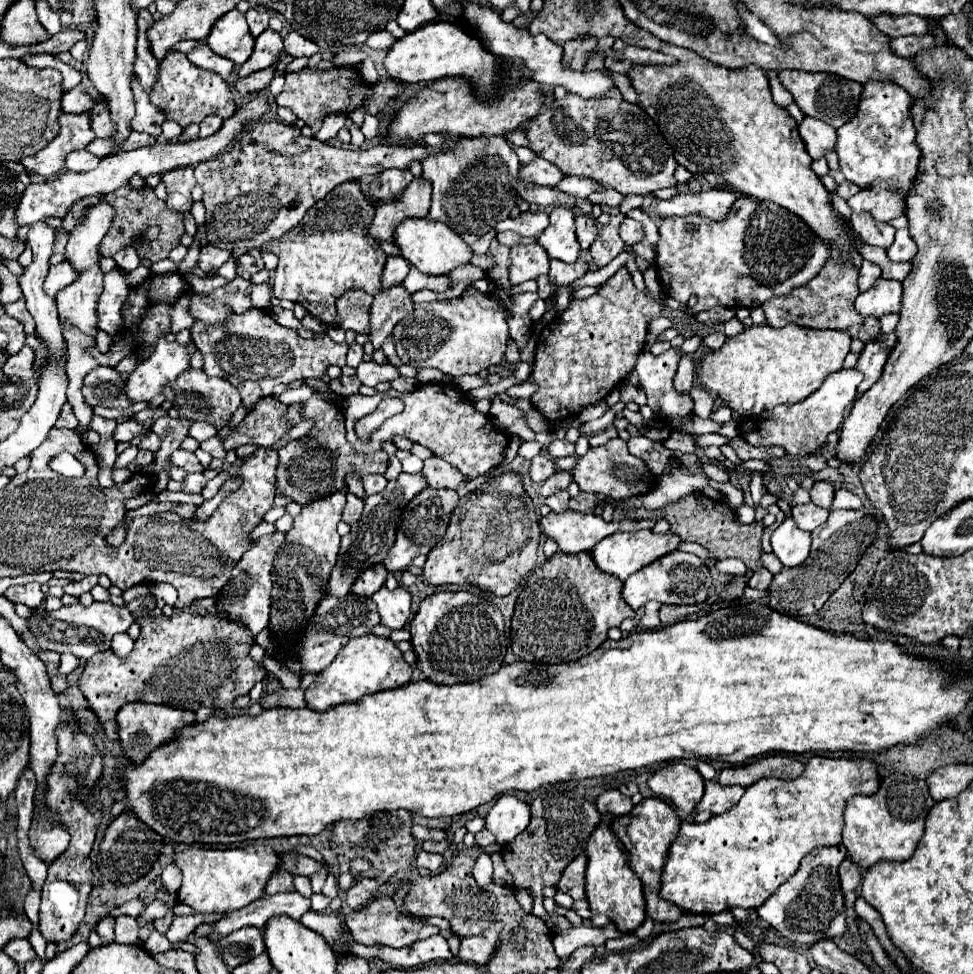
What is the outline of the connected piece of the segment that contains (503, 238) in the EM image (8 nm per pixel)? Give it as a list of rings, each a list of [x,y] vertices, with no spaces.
[[[507,230],[507,232],[499,232],[497,234],[497,240],[499,240],[499,244],[503,244],[503,246],[515,246],[515,244],[531,244],[531,242],[535,242],[533,238],[525,238],[525,236],[521,236],[521,234],[517,234],[517,232],[511,232],[511,230]]]

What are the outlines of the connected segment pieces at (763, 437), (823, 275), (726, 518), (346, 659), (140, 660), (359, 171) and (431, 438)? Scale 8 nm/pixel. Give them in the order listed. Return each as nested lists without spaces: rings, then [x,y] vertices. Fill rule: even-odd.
[[[855,368],[833,372],[823,380],[821,388],[815,390],[805,400],[797,404],[777,406],[759,416],[743,418],[739,422],[739,436],[751,446],[781,446],[789,456],[797,456],[797,458],[811,456],[825,444],[827,436],[841,426],[845,408],[857,398],[857,384],[861,380],[863,376]]]
[[[831,256],[823,270],[805,286],[793,288],[789,296],[783,298],[771,298],[761,308],[765,310],[767,324],[773,328],[783,328],[791,322],[805,326],[805,328],[833,328],[833,330],[847,330],[851,338],[857,338],[861,342],[869,342],[879,334],[879,320],[877,318],[865,318],[859,312],[855,312],[855,296],[857,296],[857,276],[859,268],[851,262],[839,260],[837,256]]]
[[[691,494],[685,496],[683,500],[675,502],[675,504],[667,504],[661,510],[655,512],[647,512],[643,508],[629,512],[629,518],[633,520],[641,520],[641,518],[653,518],[653,516],[663,516],[669,524],[671,524],[671,532],[675,532],[677,536],[681,536],[681,540],[689,540],[689,542],[699,542],[703,544],[717,560],[723,558],[739,558],[745,562],[745,566],[749,570],[755,570],[761,566],[761,534],[763,534],[763,524],[761,522],[753,522],[749,526],[741,526],[735,518],[735,512],[727,506],[727,502],[715,502],[703,494]]]
[[[365,634],[351,638],[337,654],[337,658],[317,676],[317,680],[305,690],[305,700],[311,710],[327,710],[339,704],[359,702],[367,694],[379,690],[399,688],[411,680],[411,666],[403,660],[403,654],[389,638]]]
[[[179,612],[171,618],[137,618],[137,622],[141,624],[141,636],[135,640],[133,652],[125,658],[117,658],[111,650],[97,652],[87,660],[79,680],[79,688],[107,734],[117,732],[115,716],[127,702],[143,700],[181,710],[197,710],[199,706],[231,708],[237,696],[249,694],[253,684],[265,678],[265,672],[249,656],[253,636],[237,622],[191,612]],[[197,642],[199,652],[193,652]]]
[[[259,122],[251,130],[243,132],[241,140],[235,140],[233,146],[211,158],[207,162],[197,164],[195,178],[203,186],[203,202],[207,206],[207,240],[209,244],[223,250],[243,250],[249,252],[253,248],[261,248],[265,242],[283,236],[299,220],[313,208],[327,192],[347,180],[359,180],[361,176],[375,176],[387,168],[407,170],[411,162],[423,162],[431,152],[423,144],[401,144],[401,146],[373,146],[367,150],[347,150],[333,148],[317,138],[303,136],[295,126],[285,122]]]
[[[421,384],[415,392],[411,394],[399,394],[399,392],[389,392],[385,396],[397,396],[403,400],[405,410],[393,418],[389,418],[371,438],[369,448],[361,444],[355,436],[355,422],[363,416],[367,416],[369,408],[365,408],[365,402],[371,400],[381,400],[381,394],[375,396],[363,396],[363,394],[353,394],[349,398],[343,398],[343,414],[347,420],[347,440],[353,444],[353,448],[361,454],[369,452],[379,452],[383,442],[393,442],[394,436],[409,438],[411,442],[417,442],[421,446],[427,446],[433,454],[439,458],[451,462],[457,466],[465,476],[475,478],[485,474],[489,468],[499,466],[503,462],[503,450],[507,446],[507,434],[499,430],[489,416],[479,414],[475,406],[471,406],[471,400],[453,384]]]

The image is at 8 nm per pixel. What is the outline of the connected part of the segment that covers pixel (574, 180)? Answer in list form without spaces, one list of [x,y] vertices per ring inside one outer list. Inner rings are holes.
[[[565,176],[557,184],[557,188],[575,196],[575,198],[589,198],[589,194],[593,194],[593,192],[607,190],[603,184],[599,184],[599,180],[591,180],[585,176]]]

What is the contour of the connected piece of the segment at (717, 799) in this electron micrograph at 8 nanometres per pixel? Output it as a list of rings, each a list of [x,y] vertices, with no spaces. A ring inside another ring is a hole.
[[[709,780],[709,782],[705,782],[705,796],[697,804],[697,812],[707,810],[711,814],[723,814],[741,800],[743,792],[745,792],[745,788],[741,788],[741,786],[721,786],[721,784]]]

